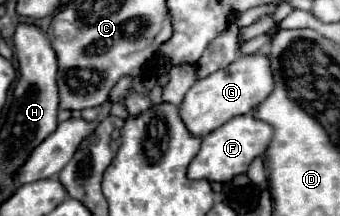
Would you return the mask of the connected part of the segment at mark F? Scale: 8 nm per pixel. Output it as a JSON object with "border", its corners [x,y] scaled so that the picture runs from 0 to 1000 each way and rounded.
{"border":[[[744,532],[685,542],[679,560],[668,560],[662,579],[638,588],[632,606],[621,606],[615,625],[597,634],[591,699],[562,745],[550,819],[556,829],[609,829],[609,838],[668,847],[691,810],[721,801],[726,773],[732,773],[732,755],[750,727],[762,727],[762,718],[774,718],[785,699],[785,671],[797,662],[797,634],[803,634],[803,597],[779,560],[762,560]]]}

